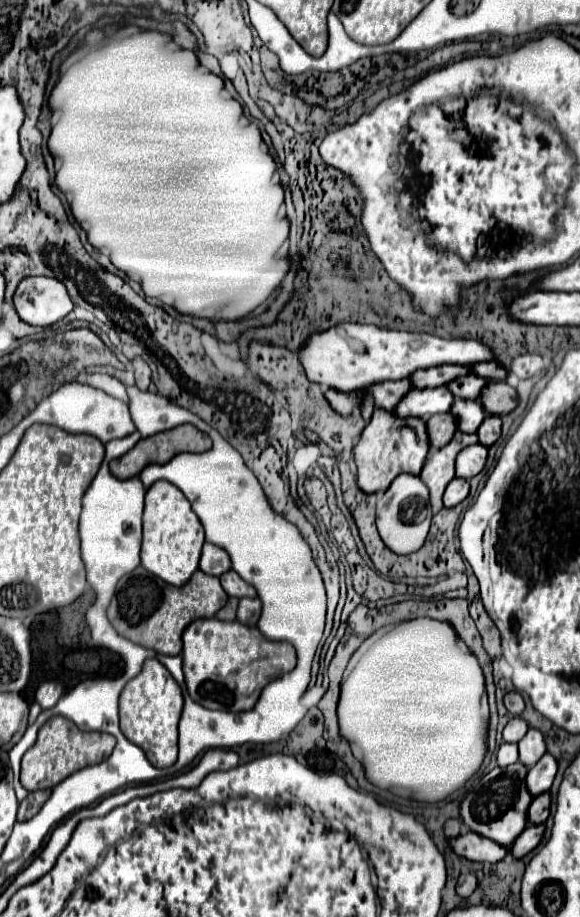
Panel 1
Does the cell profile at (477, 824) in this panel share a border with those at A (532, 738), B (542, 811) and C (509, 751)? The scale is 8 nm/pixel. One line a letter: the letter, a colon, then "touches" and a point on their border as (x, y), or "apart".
A: touches (523, 764)
B: touches (528, 809)
C: touches (508, 764)

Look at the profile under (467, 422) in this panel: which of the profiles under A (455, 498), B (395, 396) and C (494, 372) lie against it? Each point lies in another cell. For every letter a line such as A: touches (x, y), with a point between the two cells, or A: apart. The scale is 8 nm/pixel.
A: apart
B: apart
C: apart

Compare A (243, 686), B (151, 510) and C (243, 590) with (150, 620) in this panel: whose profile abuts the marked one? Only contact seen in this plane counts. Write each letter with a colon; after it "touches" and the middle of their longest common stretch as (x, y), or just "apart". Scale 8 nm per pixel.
A: touches (187, 626)
B: touches (164, 580)
C: touches (222, 587)

